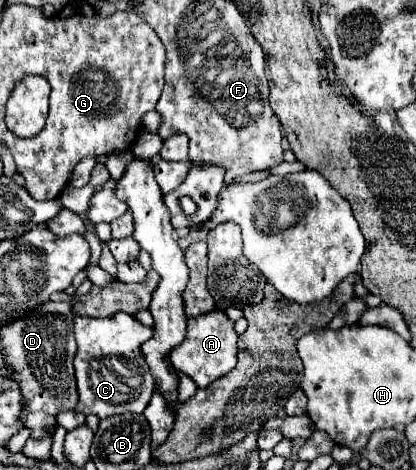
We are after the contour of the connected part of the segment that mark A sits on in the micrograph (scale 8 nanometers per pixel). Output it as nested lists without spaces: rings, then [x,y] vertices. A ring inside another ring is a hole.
[[[214,310],[196,318],[188,318],[188,334],[180,346],[170,352],[170,362],[176,370],[188,374],[198,388],[212,384],[222,374],[228,374],[236,366],[236,340],[238,334],[234,330],[234,322],[226,316],[226,312]]]

